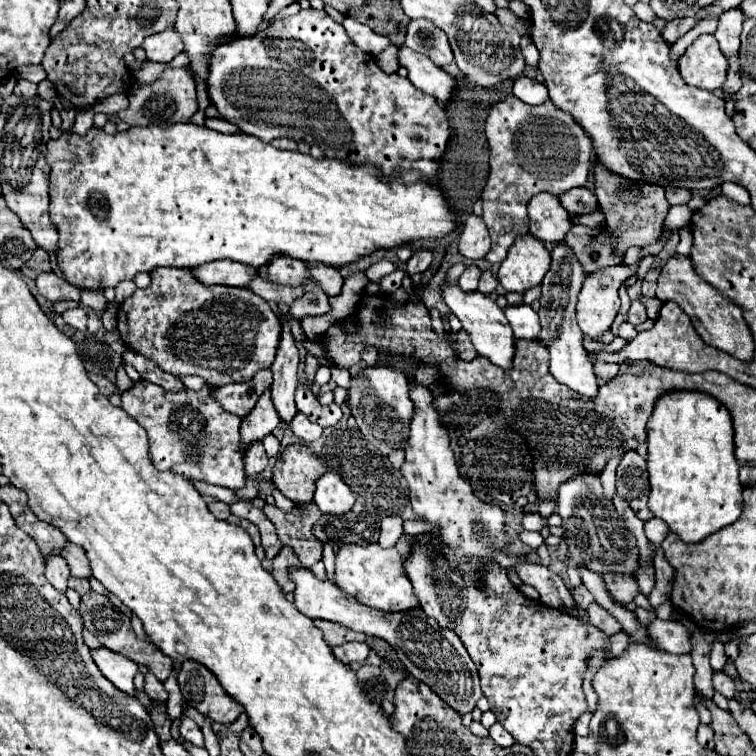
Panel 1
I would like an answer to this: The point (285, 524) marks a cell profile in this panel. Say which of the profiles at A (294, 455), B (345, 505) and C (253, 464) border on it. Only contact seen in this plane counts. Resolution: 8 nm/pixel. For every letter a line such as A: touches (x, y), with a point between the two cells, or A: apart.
A: touches (303, 502)
B: touches (318, 507)
C: apart

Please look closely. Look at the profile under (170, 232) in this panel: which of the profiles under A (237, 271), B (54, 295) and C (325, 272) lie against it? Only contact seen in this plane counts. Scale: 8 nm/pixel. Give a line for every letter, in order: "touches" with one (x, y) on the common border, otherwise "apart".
A: touches (228, 259)
B: touches (72, 284)
C: touches (323, 263)

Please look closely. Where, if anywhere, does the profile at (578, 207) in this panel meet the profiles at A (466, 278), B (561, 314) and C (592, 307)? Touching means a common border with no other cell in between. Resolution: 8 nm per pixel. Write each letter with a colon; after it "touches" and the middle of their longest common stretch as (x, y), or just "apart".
A: apart
B: apart
C: apart

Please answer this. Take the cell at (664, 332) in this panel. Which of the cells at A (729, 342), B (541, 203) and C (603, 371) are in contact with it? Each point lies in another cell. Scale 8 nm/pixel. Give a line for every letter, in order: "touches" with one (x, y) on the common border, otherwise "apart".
A: touches (694, 326)
B: apart
C: touches (604, 361)

